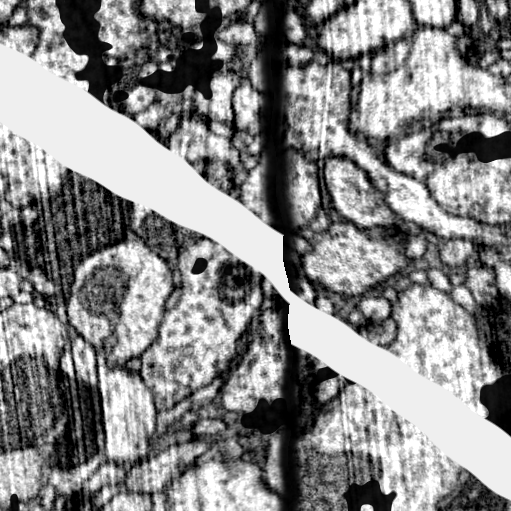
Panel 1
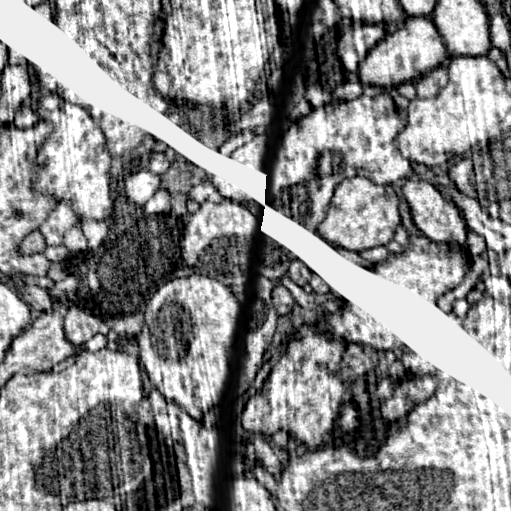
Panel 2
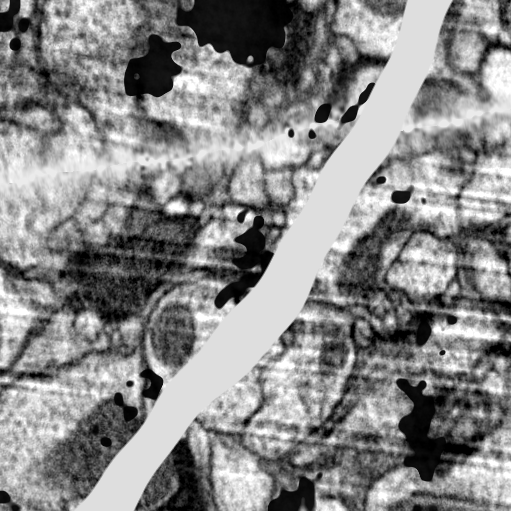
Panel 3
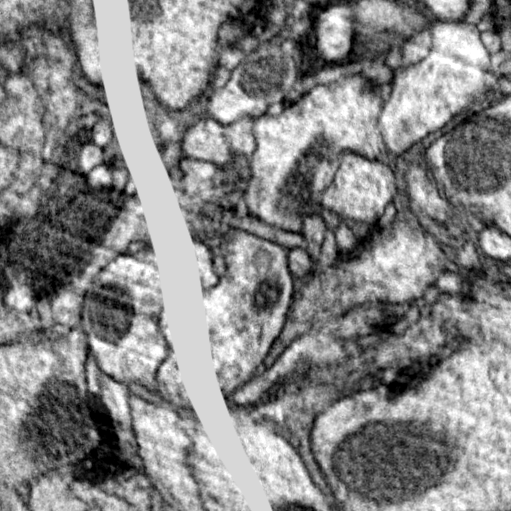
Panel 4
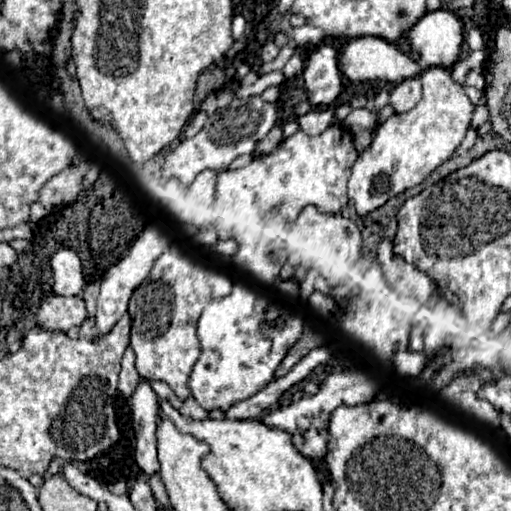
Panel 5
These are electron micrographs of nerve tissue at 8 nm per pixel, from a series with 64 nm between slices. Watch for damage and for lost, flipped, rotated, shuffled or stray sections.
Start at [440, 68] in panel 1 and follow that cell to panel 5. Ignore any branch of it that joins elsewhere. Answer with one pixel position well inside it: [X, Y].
[406, 150]

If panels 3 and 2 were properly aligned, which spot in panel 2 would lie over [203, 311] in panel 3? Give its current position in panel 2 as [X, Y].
[201, 311]

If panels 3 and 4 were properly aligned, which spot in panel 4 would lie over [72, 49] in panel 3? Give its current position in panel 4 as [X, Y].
[12, 21]

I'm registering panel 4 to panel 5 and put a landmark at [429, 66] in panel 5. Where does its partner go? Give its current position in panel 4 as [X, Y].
[438, 15]

